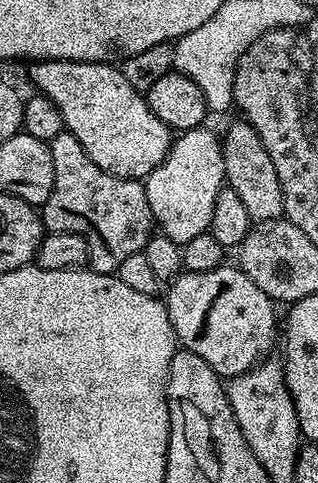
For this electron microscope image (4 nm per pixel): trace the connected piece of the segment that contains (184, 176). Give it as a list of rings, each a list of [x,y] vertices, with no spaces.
[[[203,126],[181,132],[173,140],[163,163],[144,181],[153,220],[159,232],[181,247],[195,236],[207,232],[218,191],[225,184],[224,175],[223,144],[218,135],[215,136],[208,127]]]

